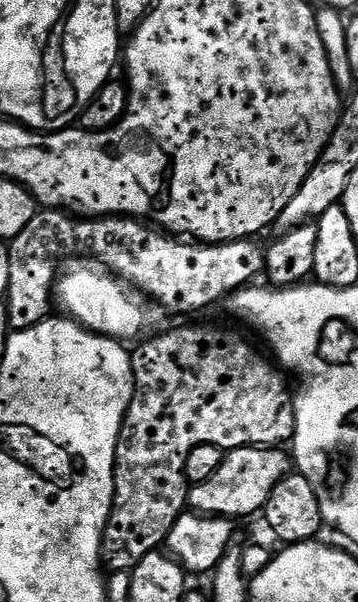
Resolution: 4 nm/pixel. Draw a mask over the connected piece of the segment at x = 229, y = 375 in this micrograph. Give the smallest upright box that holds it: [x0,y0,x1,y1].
[102,328,294,572]

